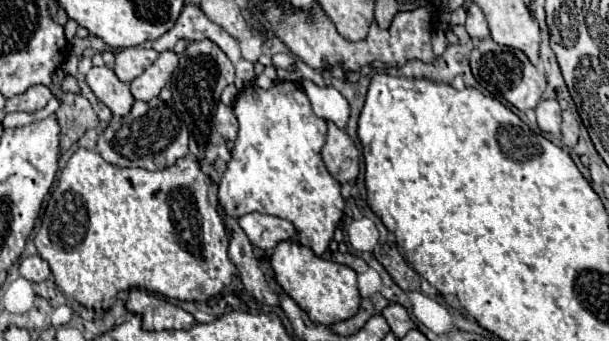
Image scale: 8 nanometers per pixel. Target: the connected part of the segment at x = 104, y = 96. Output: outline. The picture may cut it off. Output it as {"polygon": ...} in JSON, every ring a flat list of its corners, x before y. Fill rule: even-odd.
{"polygon":[[91,67,91,71,85,75,85,83,95,93,95,97,113,111,115,117,123,117,131,111,133,95,129,85,119,81,109,67]]}

